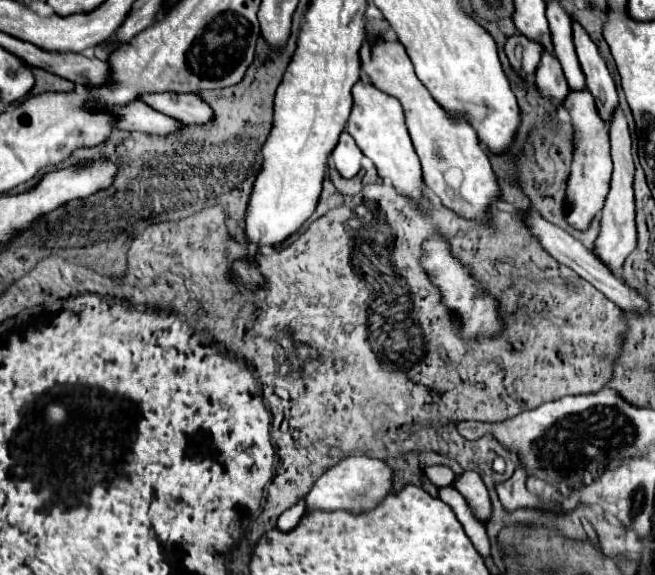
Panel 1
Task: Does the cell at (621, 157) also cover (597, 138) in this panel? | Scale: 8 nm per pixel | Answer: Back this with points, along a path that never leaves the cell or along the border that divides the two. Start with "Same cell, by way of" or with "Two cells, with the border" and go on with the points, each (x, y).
Two cells, with the border (602, 212), (606, 197), (610, 192), (613, 173), (607, 122)

